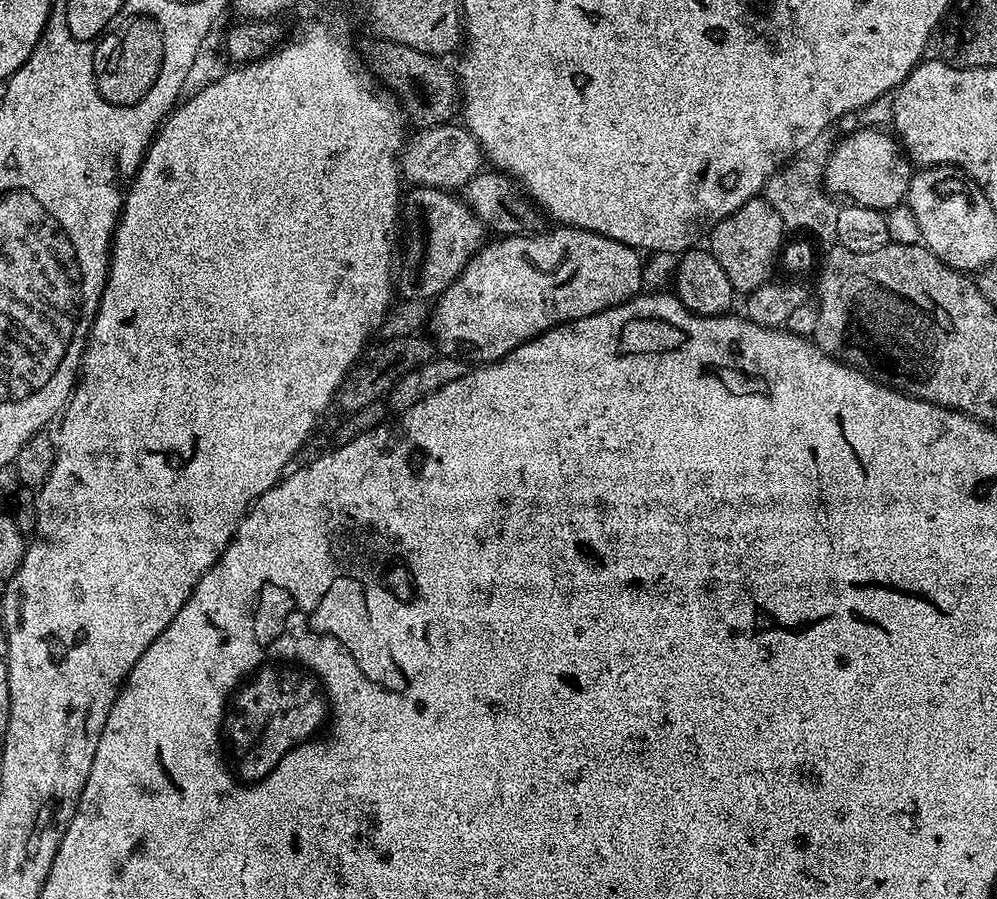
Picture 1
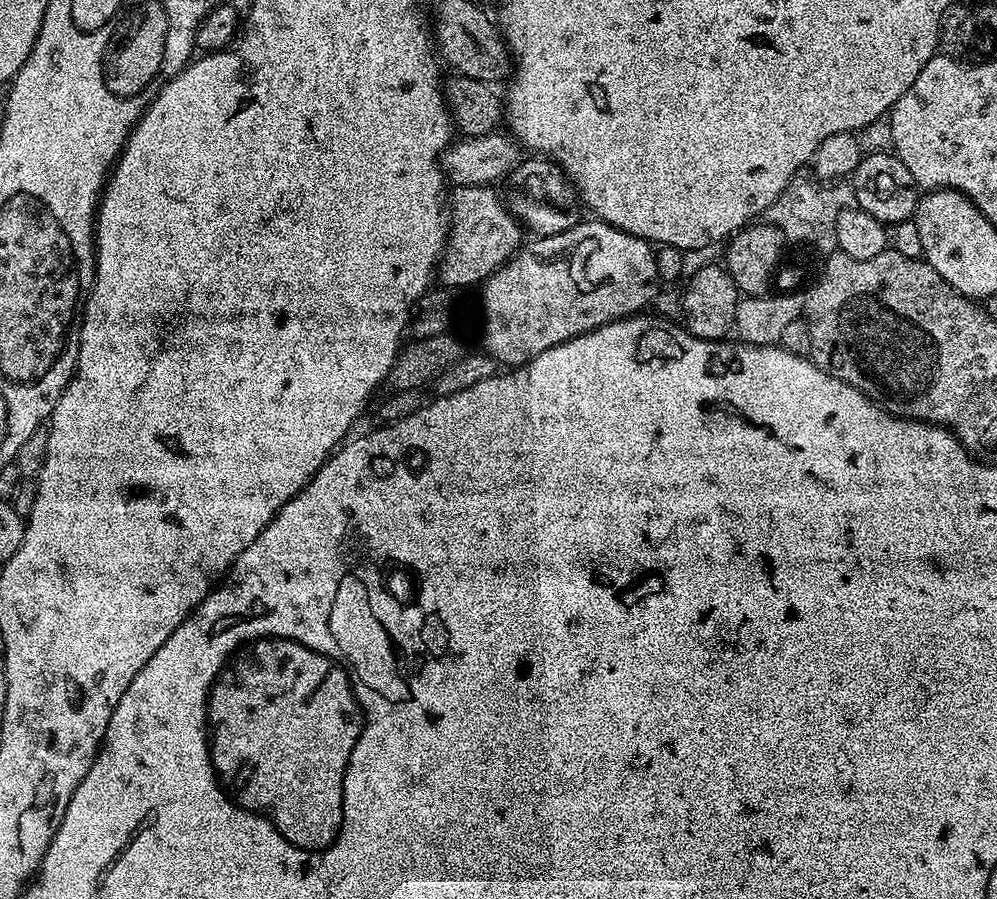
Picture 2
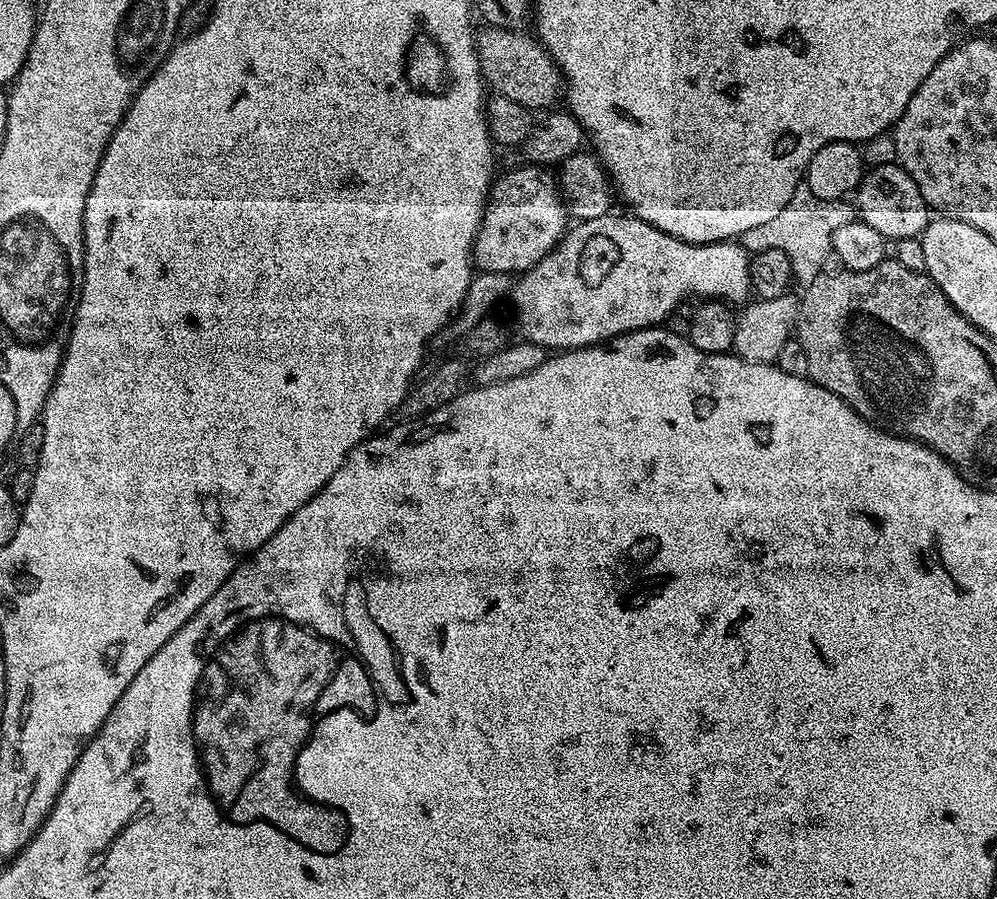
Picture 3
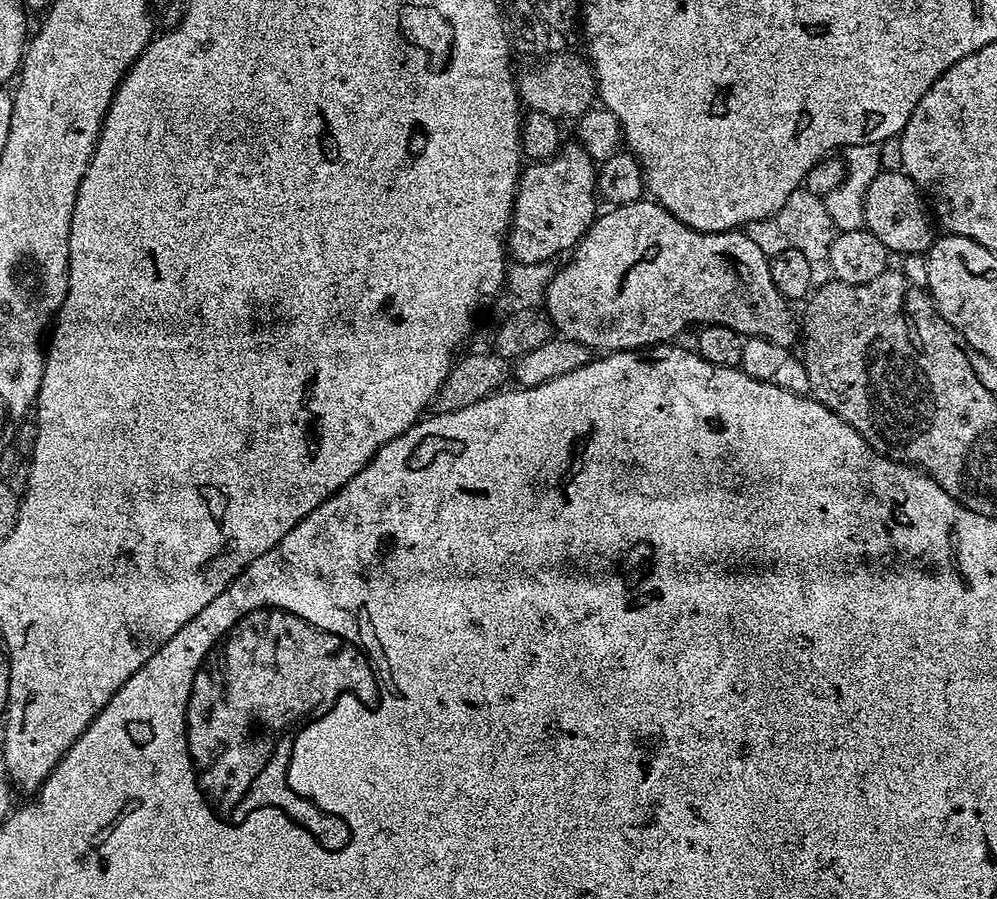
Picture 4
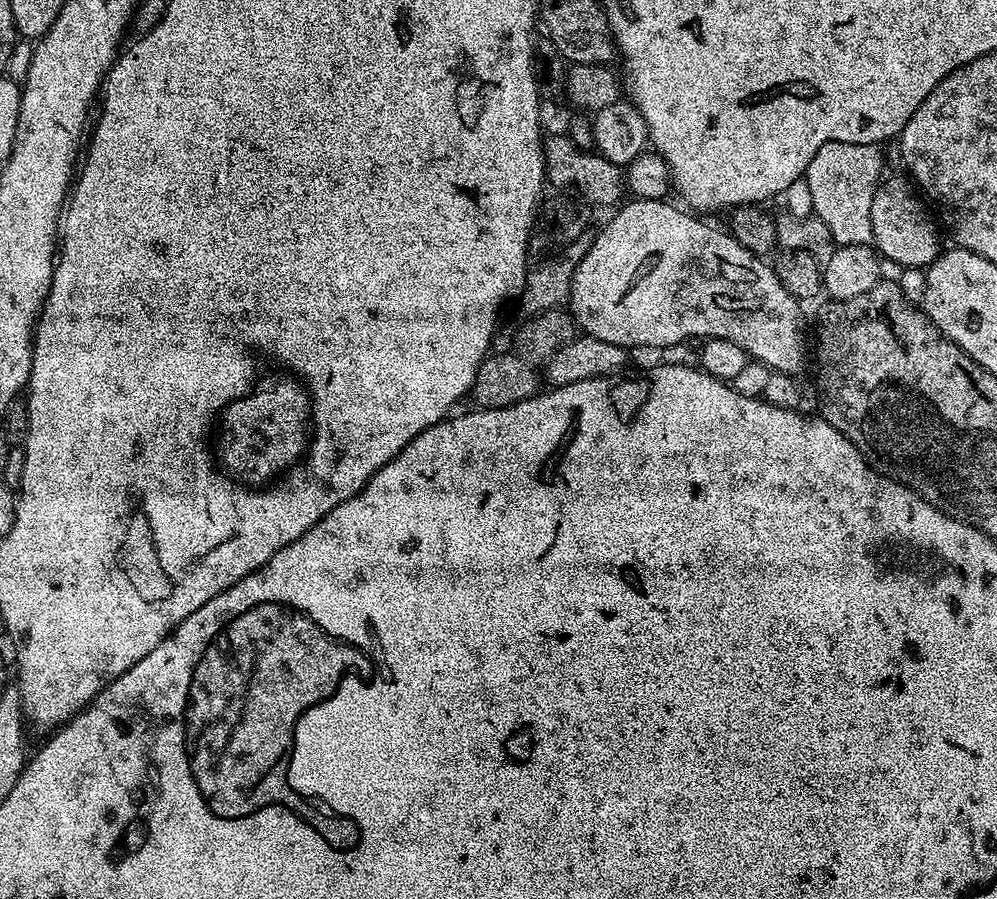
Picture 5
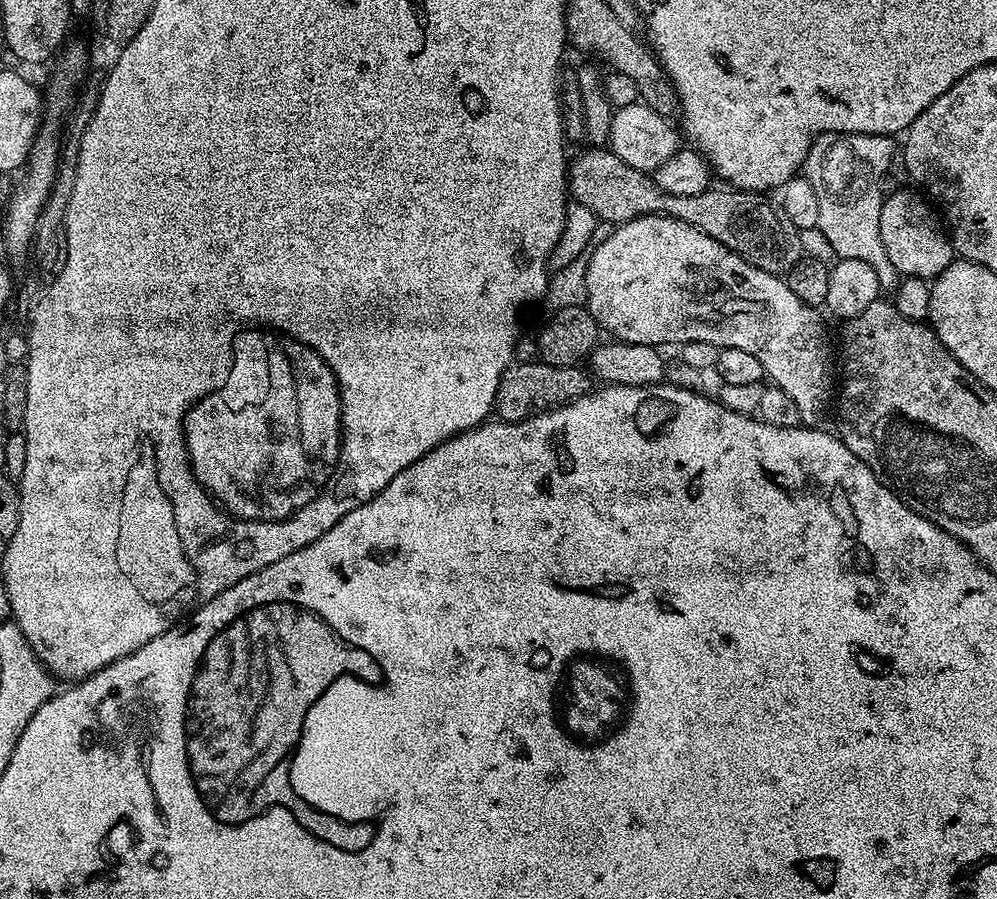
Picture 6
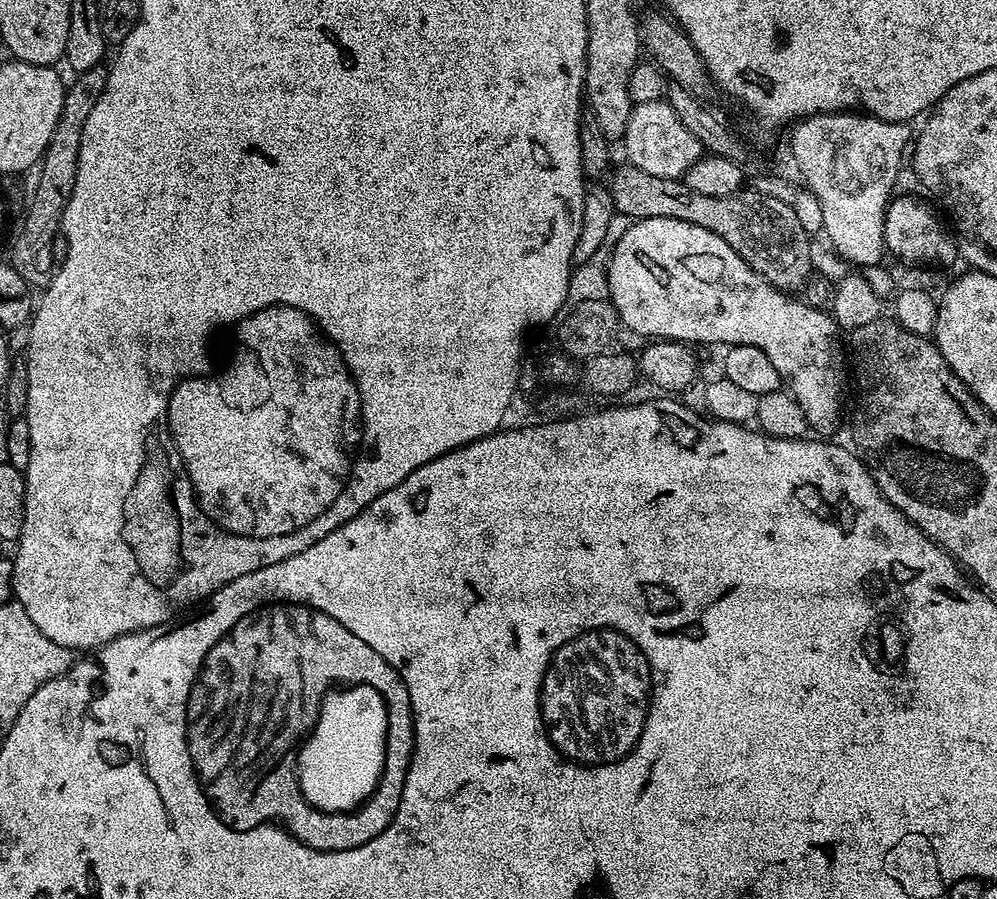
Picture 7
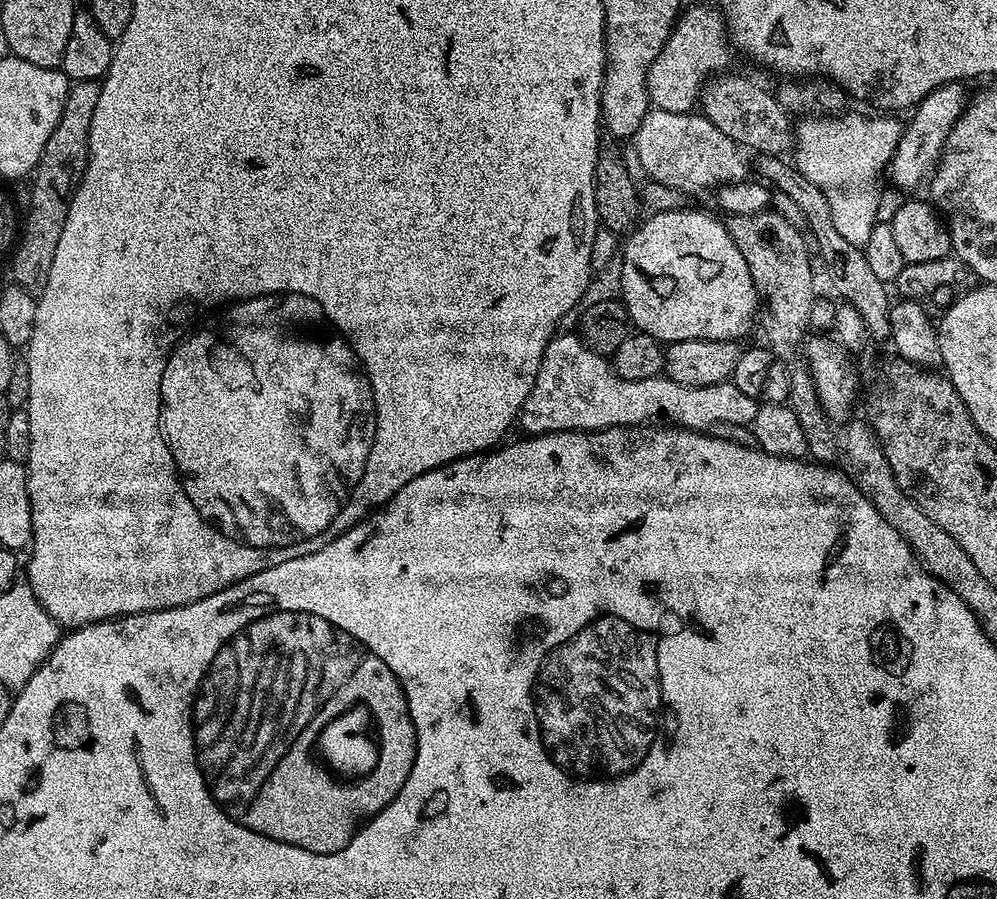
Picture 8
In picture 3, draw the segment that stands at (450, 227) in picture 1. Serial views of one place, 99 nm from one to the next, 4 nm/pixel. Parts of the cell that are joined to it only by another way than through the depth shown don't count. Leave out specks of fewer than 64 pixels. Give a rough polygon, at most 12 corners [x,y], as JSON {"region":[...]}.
{"region":[[555,175],[492,181],[472,259],[523,274],[570,227]]}

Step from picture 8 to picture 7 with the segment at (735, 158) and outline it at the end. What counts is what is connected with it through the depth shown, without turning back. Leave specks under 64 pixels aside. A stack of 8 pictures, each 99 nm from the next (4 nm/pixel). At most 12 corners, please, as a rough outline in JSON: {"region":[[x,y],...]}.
{"region":[[664,98],[633,107],[631,167],[683,178],[702,155]]}

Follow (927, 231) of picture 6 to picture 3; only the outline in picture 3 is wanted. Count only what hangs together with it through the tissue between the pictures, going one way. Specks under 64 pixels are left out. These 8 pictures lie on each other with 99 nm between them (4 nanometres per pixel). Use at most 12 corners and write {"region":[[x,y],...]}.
{"region":[[899,163],[869,167],[859,219],[884,239],[917,238],[930,209]]}

